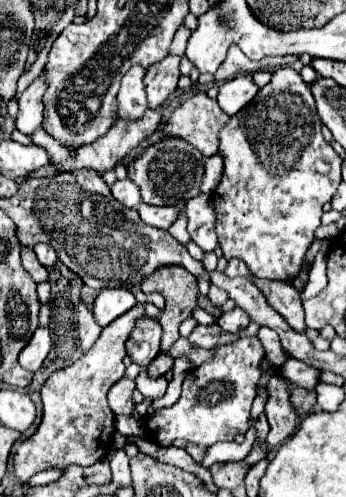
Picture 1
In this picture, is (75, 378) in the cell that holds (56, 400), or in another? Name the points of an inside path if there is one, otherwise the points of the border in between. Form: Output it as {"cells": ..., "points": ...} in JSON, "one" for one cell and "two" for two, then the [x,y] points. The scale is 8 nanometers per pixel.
{"cells":"one","points":[[69,394]]}

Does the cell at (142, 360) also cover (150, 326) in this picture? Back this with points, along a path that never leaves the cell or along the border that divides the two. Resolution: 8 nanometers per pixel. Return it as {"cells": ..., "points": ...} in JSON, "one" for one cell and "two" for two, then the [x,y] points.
{"cells":"one","points":[[153,351]]}

